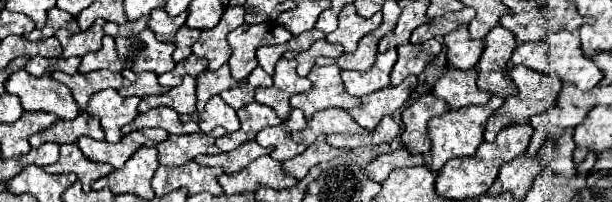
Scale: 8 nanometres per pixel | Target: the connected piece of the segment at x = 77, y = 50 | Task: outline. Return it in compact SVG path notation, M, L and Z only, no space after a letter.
M97 19L91 29L81 31L81 33L69 33L69 31L57 31L57 37L63 45L63 55L61 57L83 57L91 51L99 51L101 39L105 37L103 33L103 23L105 19Z

